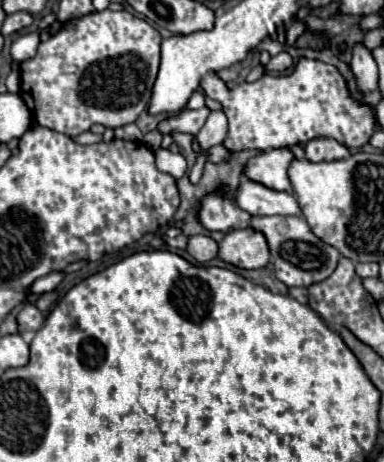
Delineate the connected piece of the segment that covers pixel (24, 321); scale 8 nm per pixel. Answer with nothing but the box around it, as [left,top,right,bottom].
[18,303,44,333]

